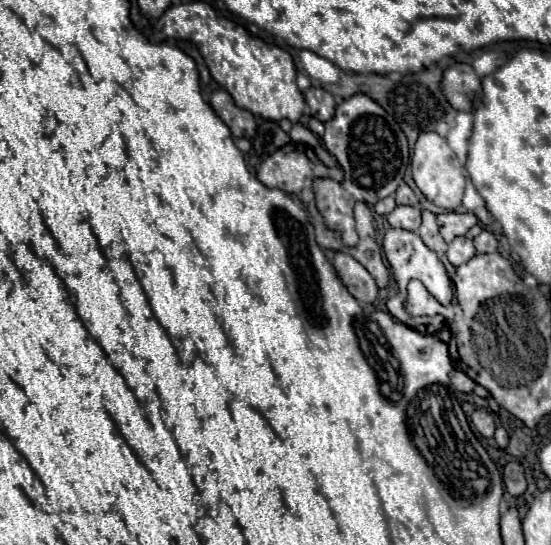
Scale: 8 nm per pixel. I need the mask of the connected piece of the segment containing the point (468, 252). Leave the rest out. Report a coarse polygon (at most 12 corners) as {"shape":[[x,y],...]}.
{"shape":[[456,237],[446,255],[454,267],[476,255],[472,239]]}

